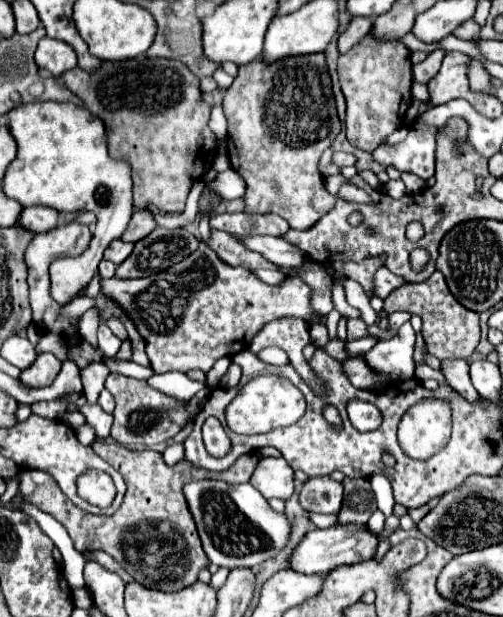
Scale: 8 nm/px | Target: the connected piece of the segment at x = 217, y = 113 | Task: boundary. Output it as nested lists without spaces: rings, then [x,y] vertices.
[[[215,105],[213,107],[209,127],[215,131],[215,135],[219,139],[219,149],[223,149],[223,139],[225,139],[225,133],[227,133],[227,119],[223,115],[223,107],[221,105]]]

